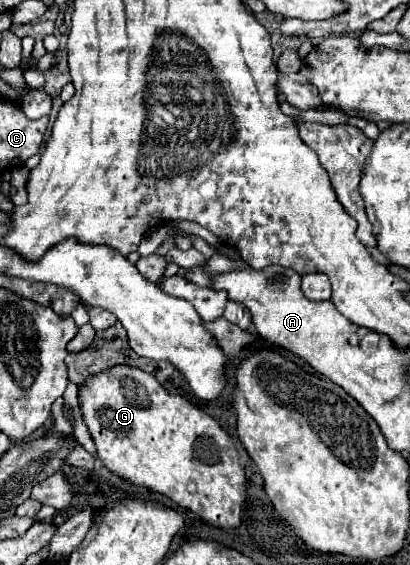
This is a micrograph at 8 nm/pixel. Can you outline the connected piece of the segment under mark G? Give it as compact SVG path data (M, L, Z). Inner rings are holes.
M112 367L112 371L92 377L80 389L80 411L96 443L98 457L112 473L132 485L142 485L166 495L176 505L192 511L200 521L212 527L240 527L246 507L248 477L238 461L238 449L230 435L194 403L166 393L154 375L136 367Z

